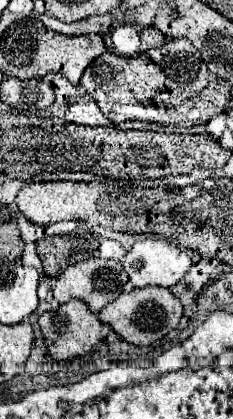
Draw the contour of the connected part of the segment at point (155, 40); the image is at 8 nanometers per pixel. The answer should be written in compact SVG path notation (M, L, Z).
M148 26L148 28L140 28L140 48L138 52L146 52L150 48L162 46L166 42L166 36L162 36L162 32L158 32L156 28Z

